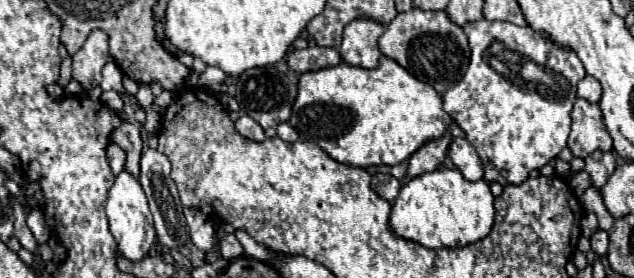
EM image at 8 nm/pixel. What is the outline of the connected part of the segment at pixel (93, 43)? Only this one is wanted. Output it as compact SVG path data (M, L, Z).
M101 30L91 32L83 48L77 54L73 54L71 60L73 60L73 74L71 74L73 80L77 80L85 90L99 86L101 70L111 60L107 34Z

